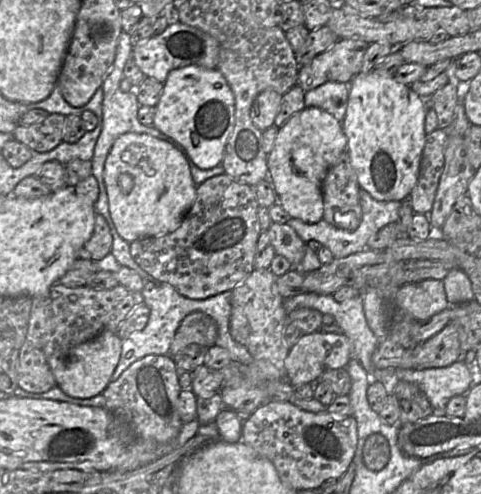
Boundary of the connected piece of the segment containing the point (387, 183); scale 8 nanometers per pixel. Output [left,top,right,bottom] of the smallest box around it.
[342,70,425,201]

